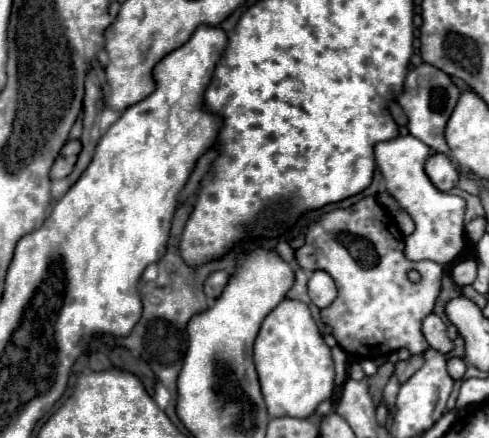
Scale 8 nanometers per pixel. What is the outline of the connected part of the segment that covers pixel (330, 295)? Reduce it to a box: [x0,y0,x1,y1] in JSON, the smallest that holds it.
[308,272,336,308]

